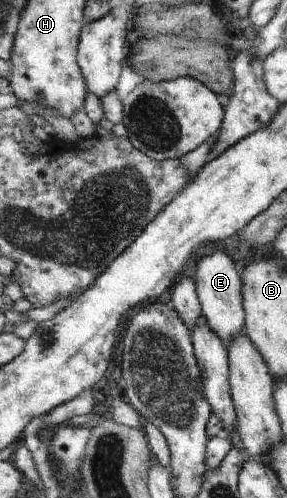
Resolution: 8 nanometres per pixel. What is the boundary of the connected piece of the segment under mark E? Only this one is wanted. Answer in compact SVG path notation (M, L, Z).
M215 248L211 254L203 254L196 261L196 274L194 277L198 298L202 307L202 314L213 332L221 338L226 345L241 338L246 326L246 313L244 310L244 283L241 271L231 260L227 252Z

